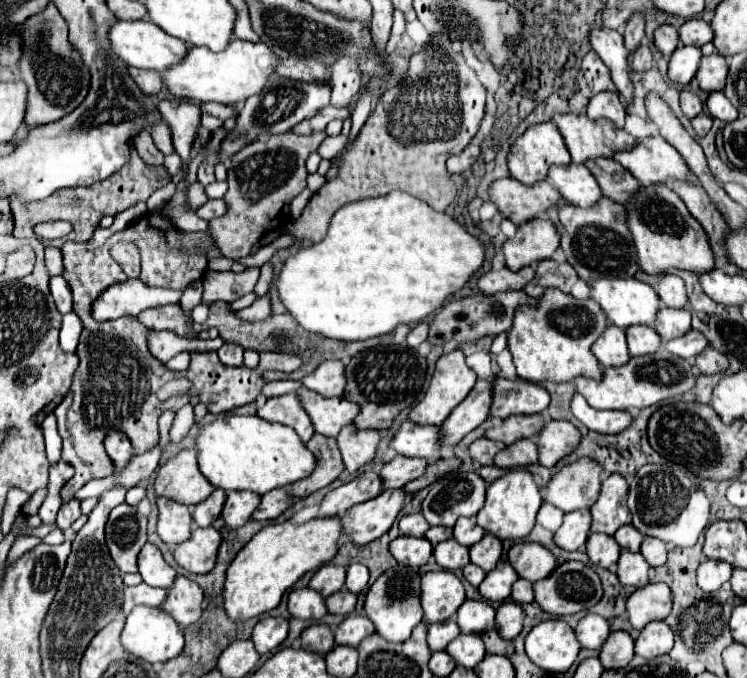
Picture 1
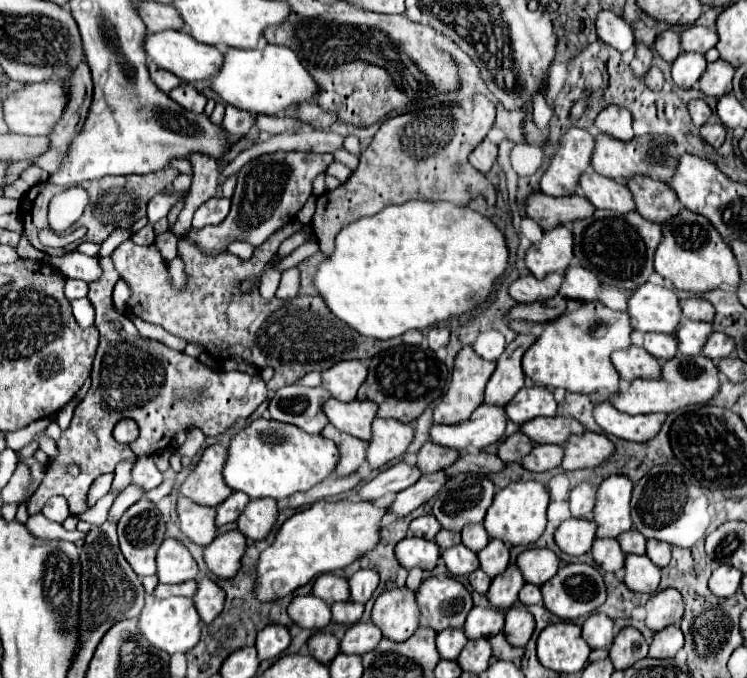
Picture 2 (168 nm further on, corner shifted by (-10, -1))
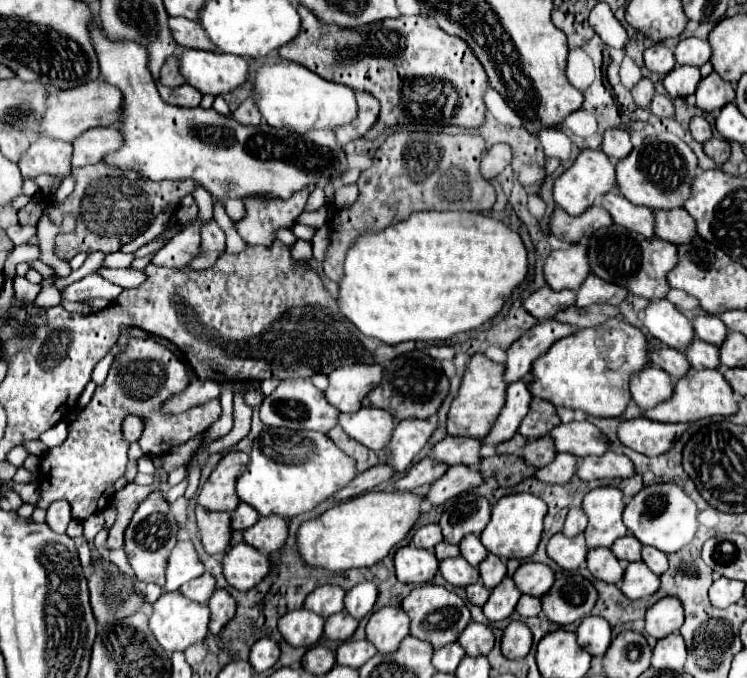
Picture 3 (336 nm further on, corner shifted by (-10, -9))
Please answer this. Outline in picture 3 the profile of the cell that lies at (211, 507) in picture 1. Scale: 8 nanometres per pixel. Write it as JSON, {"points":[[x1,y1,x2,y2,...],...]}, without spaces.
{"points":[[239,503,239,507,233,511,233,529,247,529,247,527,251,527,251,525,255,525,257,523,257,519,259,519,259,513,253,509,253,507,249,507,247,503]]}

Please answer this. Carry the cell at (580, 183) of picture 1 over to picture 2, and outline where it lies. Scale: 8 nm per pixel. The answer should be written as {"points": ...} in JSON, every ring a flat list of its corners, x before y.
{"points":[[595,171,583,173,579,179,579,187,595,209,611,209,619,213,629,213,635,209,633,195,623,183,607,179]]}

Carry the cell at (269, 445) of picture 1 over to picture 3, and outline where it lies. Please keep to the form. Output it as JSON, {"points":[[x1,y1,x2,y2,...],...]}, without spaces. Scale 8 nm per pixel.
{"points":[[263,427,251,451,247,471,237,479,239,499,259,511,259,515,295,517,315,509,319,503,333,497,351,479,355,479,355,459,349,459,325,433,293,431]]}

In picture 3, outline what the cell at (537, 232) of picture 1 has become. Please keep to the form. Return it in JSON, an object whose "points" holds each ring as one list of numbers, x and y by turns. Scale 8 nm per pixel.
{"points":[[575,243,569,249,553,251,545,261,545,279,551,289,573,289,583,285,583,279,591,273,587,263,587,243]]}

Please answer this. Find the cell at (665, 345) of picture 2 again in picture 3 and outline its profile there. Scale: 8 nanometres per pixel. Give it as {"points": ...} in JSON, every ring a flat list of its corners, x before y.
{"points":[[665,345,661,349,657,349,657,351,651,351,649,357,651,357,653,365,667,371,673,379,681,379,691,369,691,365,687,363,687,359,685,359,685,355,681,351,675,351,675,349,665,347]]}

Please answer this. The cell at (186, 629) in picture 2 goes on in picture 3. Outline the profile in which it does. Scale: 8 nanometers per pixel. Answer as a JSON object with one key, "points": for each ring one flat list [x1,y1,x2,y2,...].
{"points":[[179,591,173,593,163,593,155,603,153,603,153,613,149,619,149,629,153,631,155,639,159,641,159,645,173,653,173,651,185,651,189,645,205,639,207,635,207,623,209,623,209,607,195,603,191,599,187,599,185,595,181,595]]}

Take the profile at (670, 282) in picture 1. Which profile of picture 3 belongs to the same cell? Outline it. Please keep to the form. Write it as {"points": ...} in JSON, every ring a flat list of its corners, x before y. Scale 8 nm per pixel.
{"points":[[699,315,693,319,693,329,695,335,711,345,723,345,723,339,727,337,727,327,717,315]]}

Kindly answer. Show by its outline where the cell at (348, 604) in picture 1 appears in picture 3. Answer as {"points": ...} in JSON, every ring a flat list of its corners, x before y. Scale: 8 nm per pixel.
{"points":[[341,611,325,619,325,637,333,641,347,641,357,629,357,619,353,619,349,613]]}

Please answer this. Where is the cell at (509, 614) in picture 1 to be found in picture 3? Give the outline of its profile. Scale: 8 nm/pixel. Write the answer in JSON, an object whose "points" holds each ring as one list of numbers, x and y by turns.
{"points":[[513,621,501,639,501,651,507,659,523,659,531,649,533,635,525,623]]}

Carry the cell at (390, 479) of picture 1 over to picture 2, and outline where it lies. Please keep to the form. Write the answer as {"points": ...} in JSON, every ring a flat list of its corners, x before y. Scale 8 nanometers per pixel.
{"points":[[425,443,417,453,417,463,421,467,421,473,435,473,439,469,447,469,455,459,459,457,457,451,451,451,447,447,437,447,435,443]]}

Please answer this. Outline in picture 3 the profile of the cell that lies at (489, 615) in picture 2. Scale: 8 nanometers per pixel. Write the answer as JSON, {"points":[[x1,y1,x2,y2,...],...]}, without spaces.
{"points":[[471,621,471,623,465,627,465,631,459,635,457,643,463,647,463,651,465,651,469,657,479,657,479,655,487,655,487,653,493,649,495,637,493,637,491,627]]}

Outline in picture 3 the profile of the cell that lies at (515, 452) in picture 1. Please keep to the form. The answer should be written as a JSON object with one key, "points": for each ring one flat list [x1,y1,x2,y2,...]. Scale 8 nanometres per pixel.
{"points":[[559,453,555,457,553,463,549,463,547,467,537,471,537,479,543,483,551,483,551,485,561,485,561,483,569,483,571,477,575,475,575,467,577,467,577,457,571,453]]}

